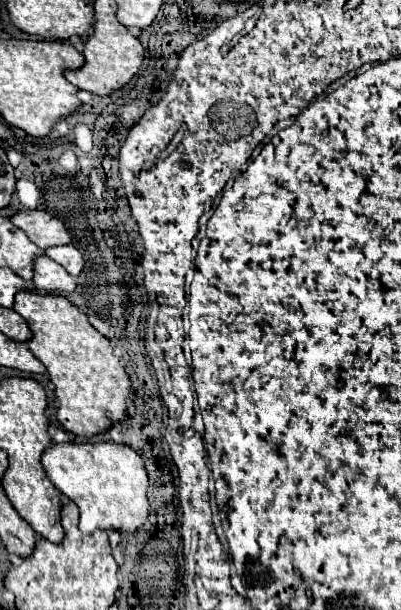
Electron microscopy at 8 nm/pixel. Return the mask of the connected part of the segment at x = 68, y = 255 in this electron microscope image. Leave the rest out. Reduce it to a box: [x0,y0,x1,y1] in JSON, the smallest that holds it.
[45,245,83,275]

